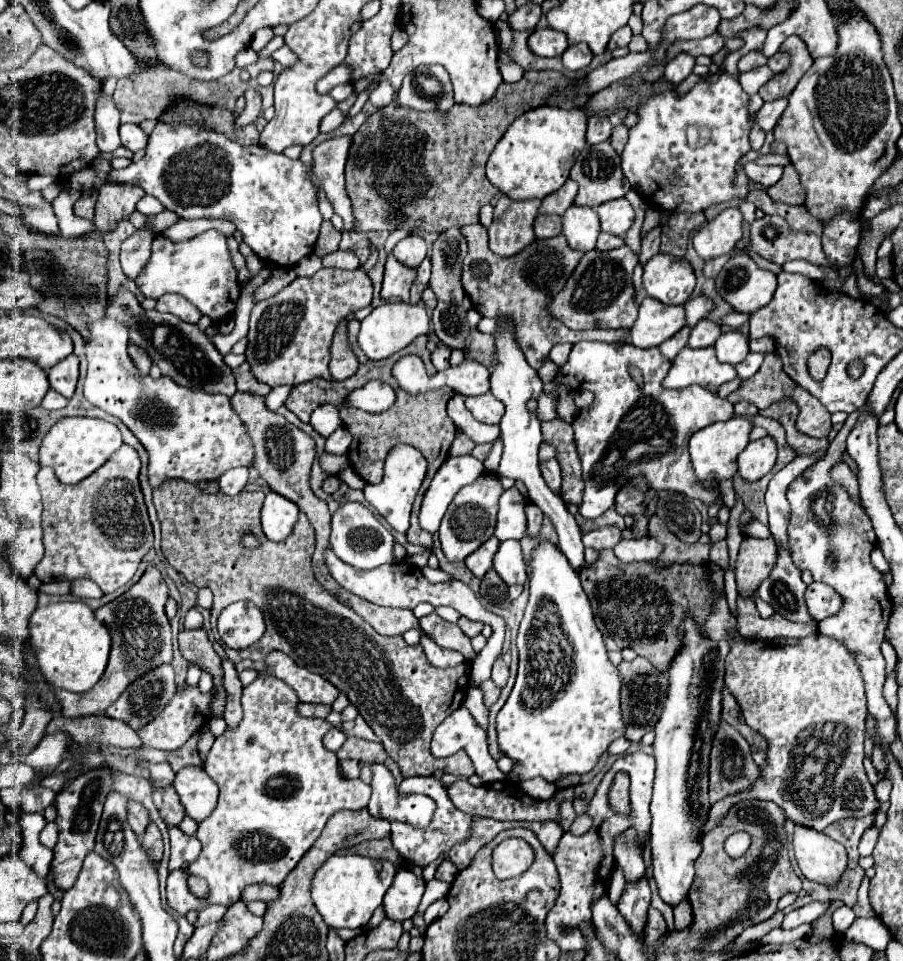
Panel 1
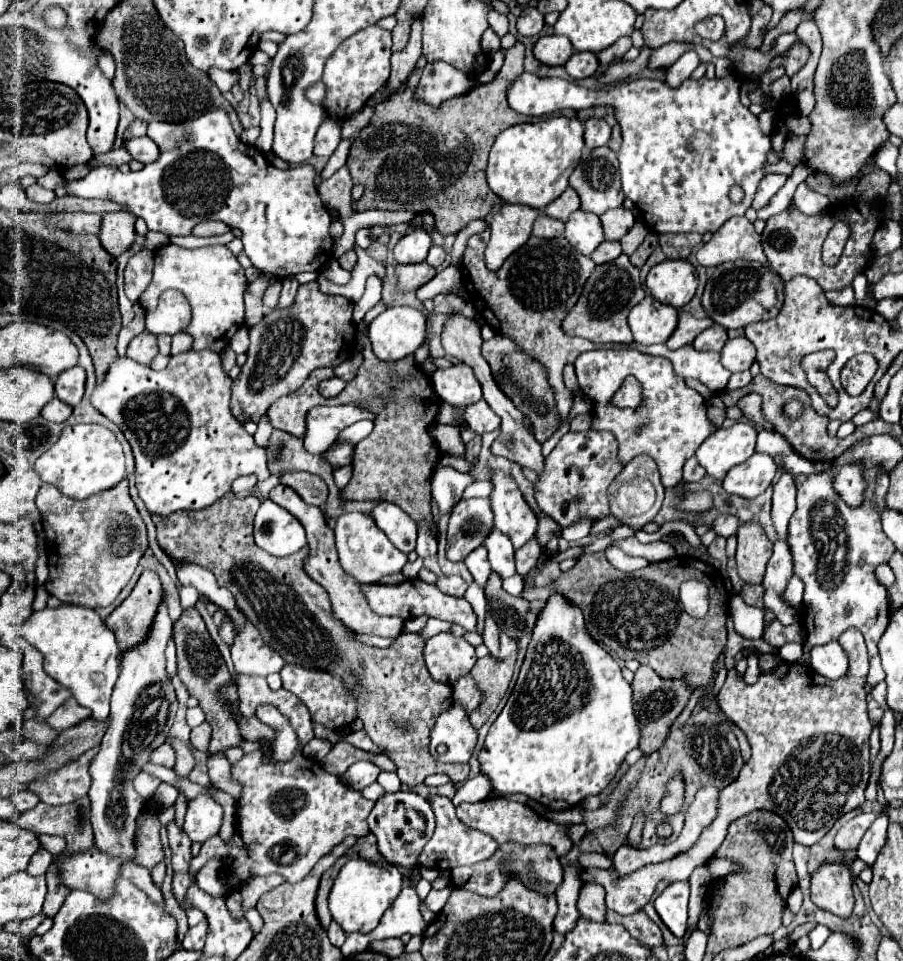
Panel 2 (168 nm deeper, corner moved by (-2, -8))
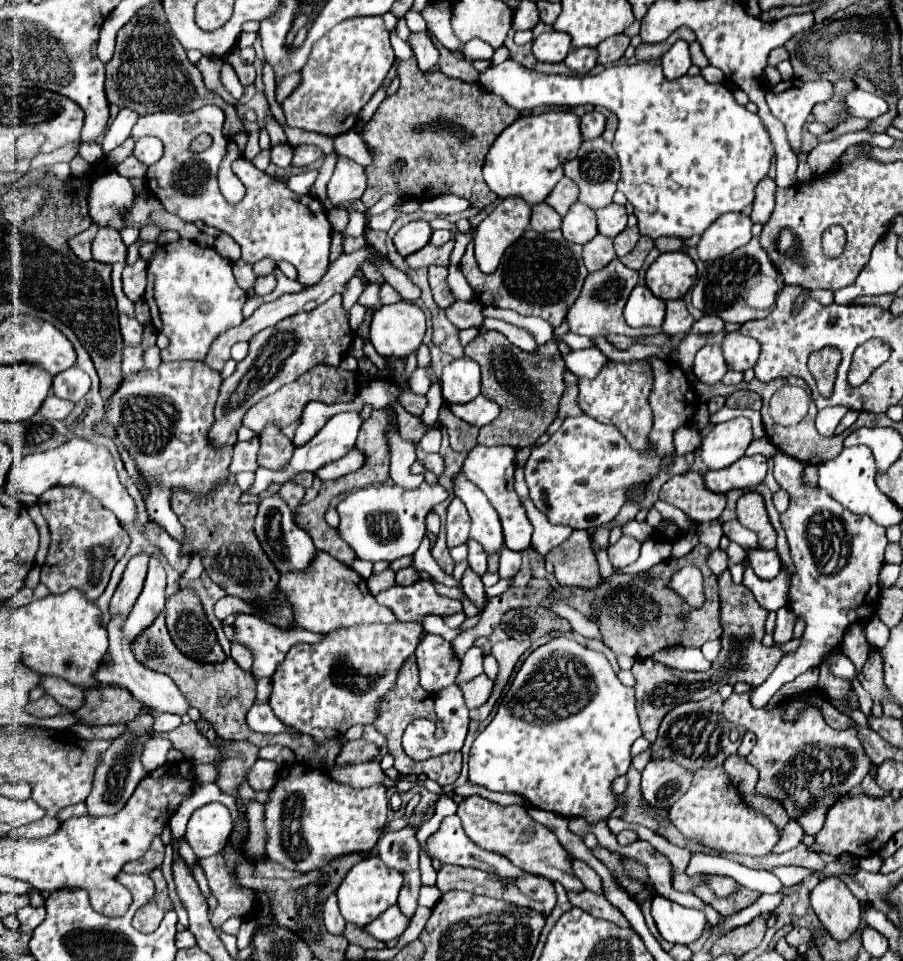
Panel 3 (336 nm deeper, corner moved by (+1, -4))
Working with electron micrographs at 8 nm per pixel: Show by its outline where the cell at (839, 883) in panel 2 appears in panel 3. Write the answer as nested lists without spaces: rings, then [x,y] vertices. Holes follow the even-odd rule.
[[[838,876],[824,878],[810,896],[824,930],[838,942],[848,940],[860,926],[860,902]]]

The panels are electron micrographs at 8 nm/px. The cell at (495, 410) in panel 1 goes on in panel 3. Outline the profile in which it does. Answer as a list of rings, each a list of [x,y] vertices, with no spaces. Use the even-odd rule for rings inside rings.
[[[478,396],[464,406],[450,406],[450,410],[454,416],[458,416],[460,420],[464,420],[476,428],[486,426],[500,414],[500,406],[496,406],[496,402],[492,402],[484,396]]]

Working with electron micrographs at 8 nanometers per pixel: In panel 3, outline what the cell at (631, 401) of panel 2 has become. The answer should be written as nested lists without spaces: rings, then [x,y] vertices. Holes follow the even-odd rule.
[[[608,360],[596,378],[578,378],[578,406],[584,414],[598,422],[612,422],[616,428],[620,428],[620,432],[626,436],[632,448],[644,450],[648,446],[648,434],[652,428],[652,410],[648,404],[652,382],[652,366],[648,360]]]

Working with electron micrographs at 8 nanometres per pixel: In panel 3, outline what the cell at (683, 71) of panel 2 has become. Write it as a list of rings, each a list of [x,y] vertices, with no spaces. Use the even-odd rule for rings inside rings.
[[[678,40],[678,42],[662,56],[662,68],[664,68],[664,76],[666,76],[668,80],[676,80],[676,78],[684,76],[690,66],[692,66],[692,62],[690,62],[690,52],[688,52],[688,44],[686,44],[684,40]]]

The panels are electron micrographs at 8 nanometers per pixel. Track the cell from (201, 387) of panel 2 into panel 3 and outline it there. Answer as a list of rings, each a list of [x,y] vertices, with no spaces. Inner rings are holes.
[[[192,360],[164,362],[160,364],[158,370],[142,370],[134,376],[124,378],[116,394],[110,398],[110,408],[106,410],[110,422],[116,428],[120,444],[132,454],[132,458],[136,460],[138,472],[150,484],[150,496],[146,500],[148,514],[152,516],[156,524],[160,524],[180,544],[182,556],[190,556],[192,548],[188,546],[184,526],[178,522],[176,514],[170,508],[170,488],[180,486],[180,488],[206,496],[216,488],[218,480],[224,480],[230,476],[228,464],[232,458],[232,446],[216,450],[208,442],[208,430],[214,422],[214,404],[216,404],[220,386],[222,386],[220,372],[210,370],[204,362],[192,362]]]

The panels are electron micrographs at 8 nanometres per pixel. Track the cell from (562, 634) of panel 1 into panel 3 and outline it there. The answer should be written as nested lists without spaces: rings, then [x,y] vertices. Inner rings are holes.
[[[554,638],[526,658],[498,706],[494,720],[474,740],[468,780],[488,790],[520,794],[534,808],[564,818],[584,818],[588,824],[602,822],[618,806],[612,780],[626,774],[630,746],[642,736],[634,702],[634,688],[624,686],[616,678],[604,654],[588,650],[568,638]]]

